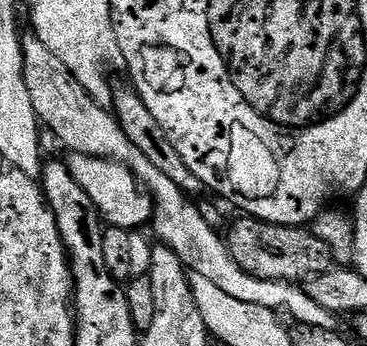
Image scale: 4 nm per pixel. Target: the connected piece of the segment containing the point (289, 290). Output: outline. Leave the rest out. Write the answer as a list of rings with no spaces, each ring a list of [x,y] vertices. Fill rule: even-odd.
[[[29,36],[29,39],[26,37],[22,41],[21,52],[25,61],[27,92],[31,94],[31,105],[35,107],[38,123],[48,133],[50,130],[66,146],[66,151],[122,162],[136,176],[151,199],[152,237],[157,237],[156,241],[160,245],[171,248],[189,274],[204,276],[222,292],[227,292],[227,296],[235,296],[235,300],[259,304],[259,308],[278,312],[289,310],[294,323],[324,330],[338,329],[338,319],[334,314],[327,312],[327,308],[319,308],[319,304],[315,304],[315,300],[311,300],[300,285],[263,280],[243,272],[243,268],[239,268],[231,256],[228,241],[220,233],[212,231],[200,216],[196,201],[184,194],[179,184],[173,183],[164,172],[159,172],[159,168],[155,168],[155,164],[151,164],[151,160],[147,160],[147,156],[143,156],[143,152],[139,152],[139,148],[127,140],[117,119],[90,97],[75,80],[75,76],[67,72],[67,64],[63,64],[63,60],[59,60],[51,48],[43,45],[36,36]]]

